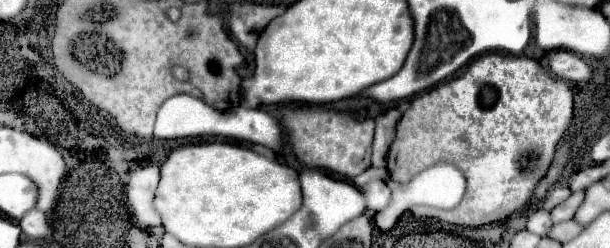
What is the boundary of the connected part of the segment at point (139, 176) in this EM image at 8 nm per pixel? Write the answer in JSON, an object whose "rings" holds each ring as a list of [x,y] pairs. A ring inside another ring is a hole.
{"rings":[[[149,164],[131,174],[131,180],[125,190],[135,218],[145,226],[161,226],[161,216],[153,206],[159,178],[161,178],[159,166]]]}

